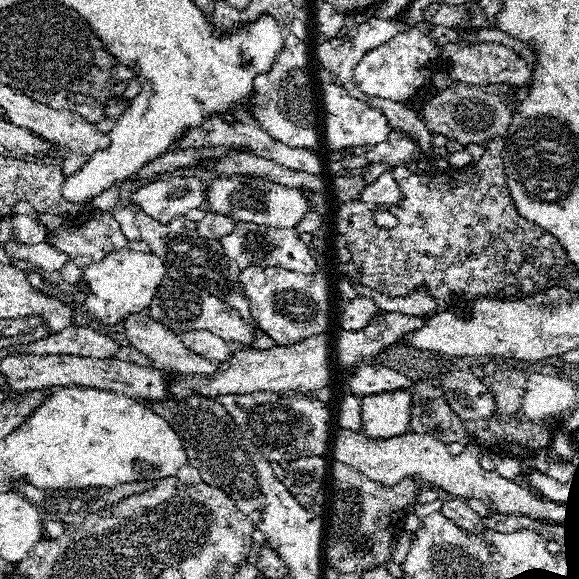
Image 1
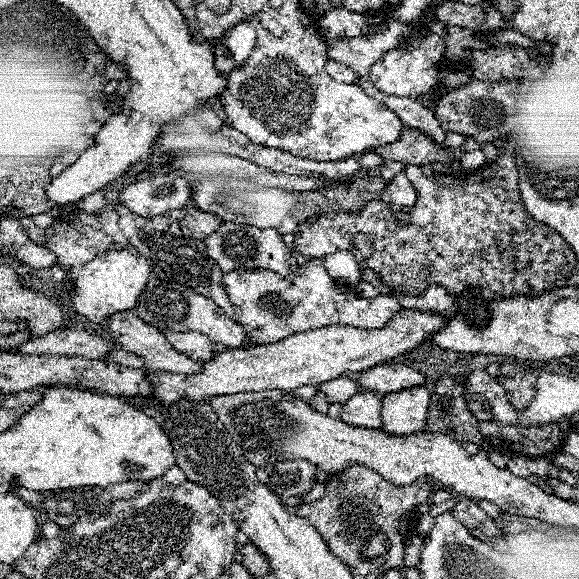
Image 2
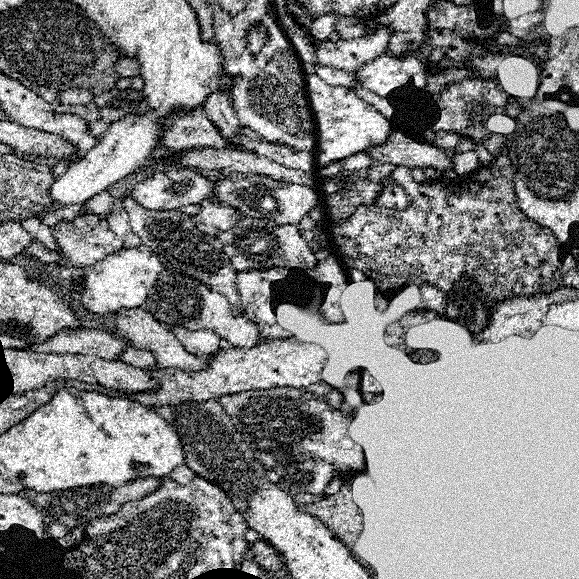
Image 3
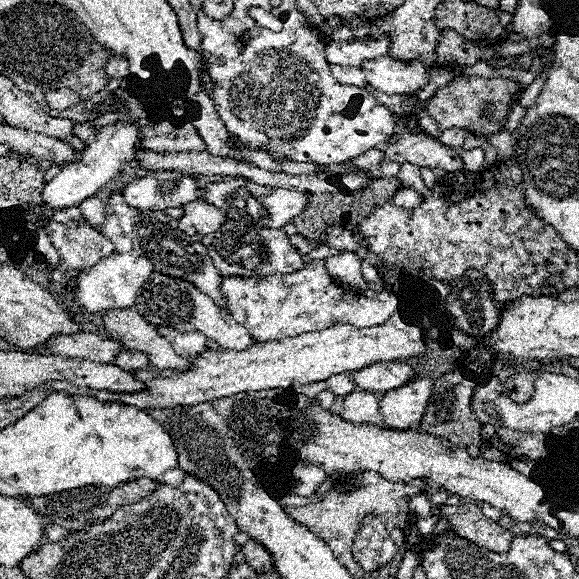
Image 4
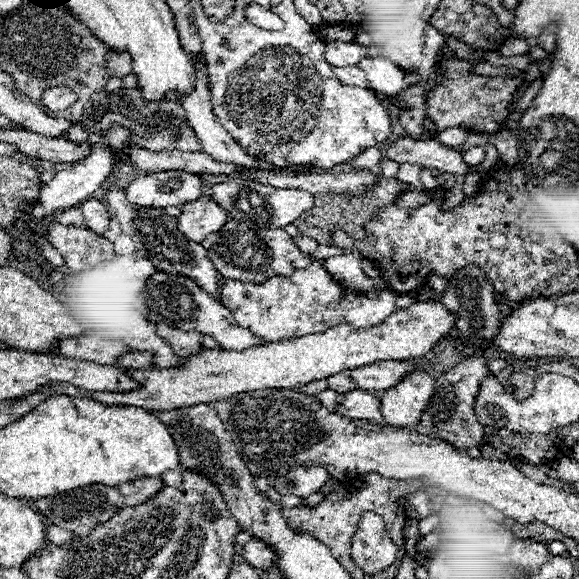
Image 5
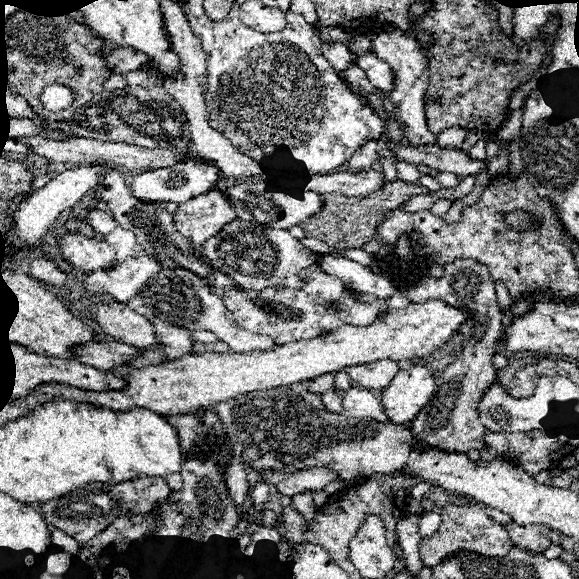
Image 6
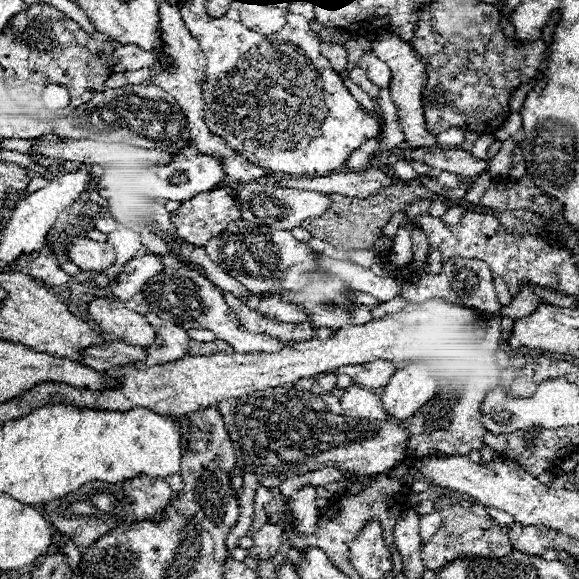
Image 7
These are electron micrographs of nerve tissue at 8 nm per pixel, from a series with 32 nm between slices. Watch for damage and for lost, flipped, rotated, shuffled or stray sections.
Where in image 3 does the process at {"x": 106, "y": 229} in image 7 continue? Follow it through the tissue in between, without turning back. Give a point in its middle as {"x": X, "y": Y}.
{"x": 101, "y": 204}

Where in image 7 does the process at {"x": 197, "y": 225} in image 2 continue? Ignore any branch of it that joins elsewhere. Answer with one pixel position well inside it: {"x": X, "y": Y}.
{"x": 208, "y": 215}

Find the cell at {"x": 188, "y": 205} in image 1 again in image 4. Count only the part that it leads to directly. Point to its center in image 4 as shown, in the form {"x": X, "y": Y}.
{"x": 157, "y": 190}

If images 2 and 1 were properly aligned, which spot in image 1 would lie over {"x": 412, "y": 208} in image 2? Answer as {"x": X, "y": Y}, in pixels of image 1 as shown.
{"x": 396, "y": 208}

